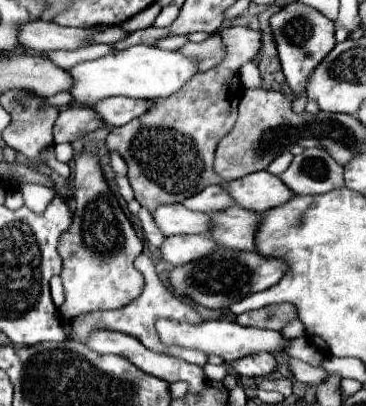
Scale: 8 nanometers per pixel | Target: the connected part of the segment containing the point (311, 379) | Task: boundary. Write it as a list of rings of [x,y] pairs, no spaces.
[[[294,357],[288,359],[288,369],[290,369],[290,373],[292,373],[292,377],[294,377],[296,381],[310,383],[310,385],[318,383],[318,381],[324,379],[324,375],[326,375],[324,369],[312,367],[312,365],[308,365],[308,363],[300,361],[300,359],[294,359]]]

